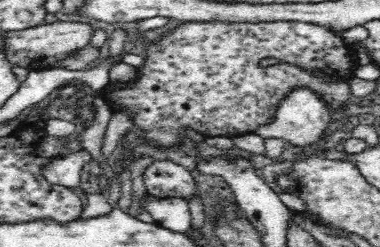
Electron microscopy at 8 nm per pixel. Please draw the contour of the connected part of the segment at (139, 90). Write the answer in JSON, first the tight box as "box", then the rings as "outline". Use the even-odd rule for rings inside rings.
{"box":[103,21,359,152],"outline":[[[201,21],[201,22],[183,22],[179,26],[175,26],[171,32],[165,32],[161,38],[147,42],[145,50],[145,62],[134,68],[136,76],[130,81],[112,81],[107,83],[103,88],[104,101],[110,106],[111,110],[116,112],[124,112],[128,115],[132,127],[136,129],[136,135],[140,135],[145,147],[151,149],[159,149],[161,152],[171,151],[173,148],[179,148],[181,144],[185,144],[185,136],[187,132],[194,132],[200,136],[243,136],[243,134],[257,134],[257,130],[261,126],[267,126],[275,120],[277,110],[281,104],[289,97],[291,92],[297,91],[297,88],[306,88],[310,90],[318,99],[334,114],[341,114],[351,98],[351,78],[355,76],[355,70],[359,68],[359,63],[355,61],[355,49],[353,44],[347,44],[338,33],[323,28],[321,26],[307,24],[303,22],[251,22],[251,23],[226,23],[223,21]],[[265,58],[273,58],[277,60],[277,64],[269,64],[269,66],[259,66],[261,60]]]}

